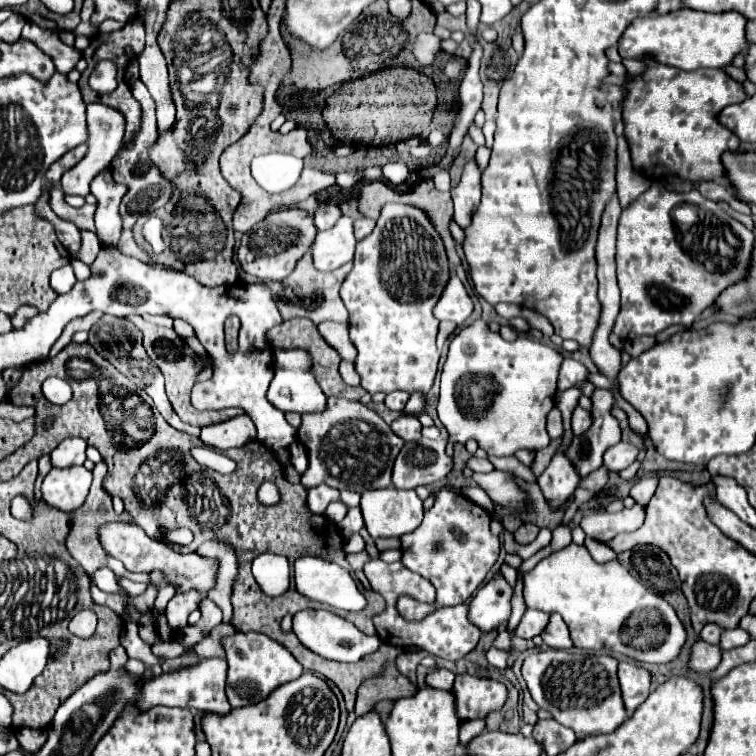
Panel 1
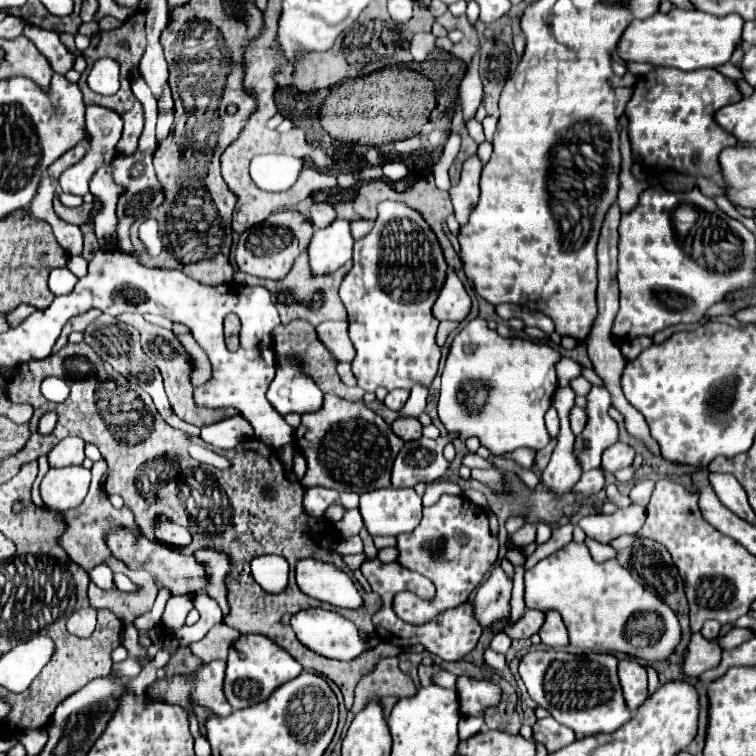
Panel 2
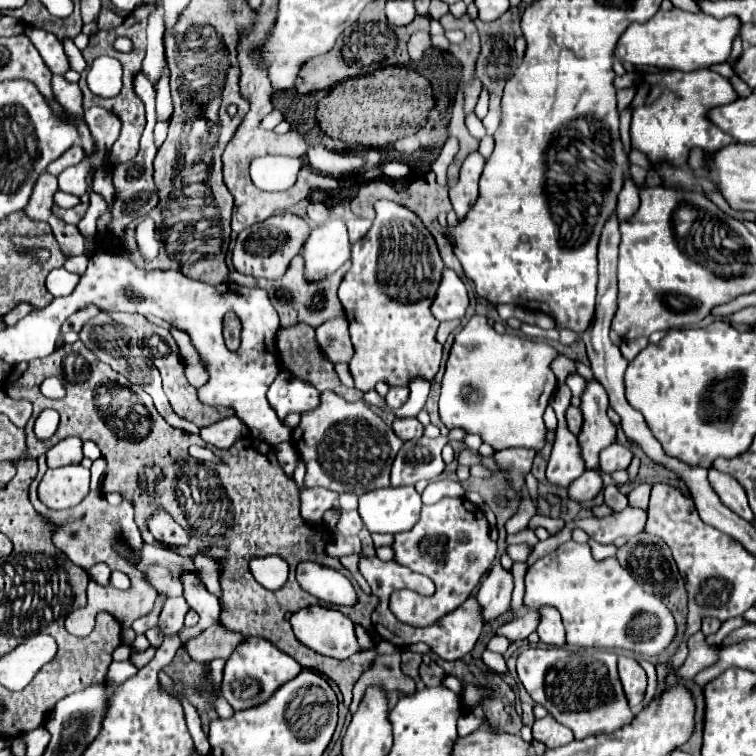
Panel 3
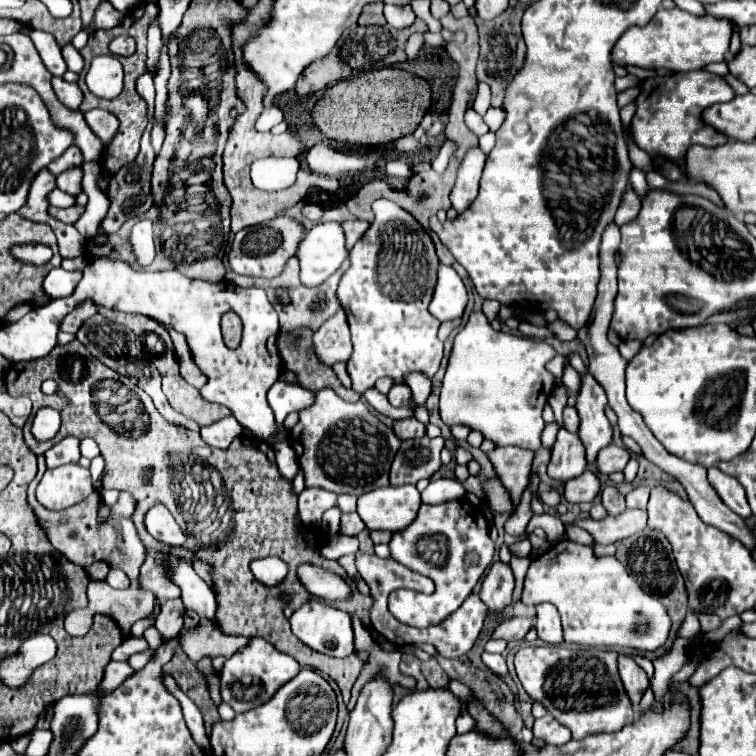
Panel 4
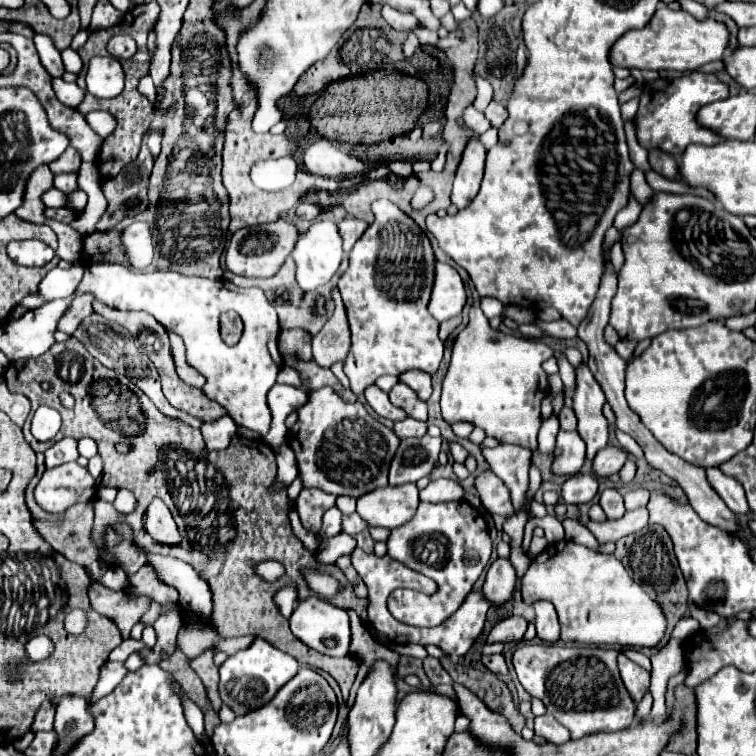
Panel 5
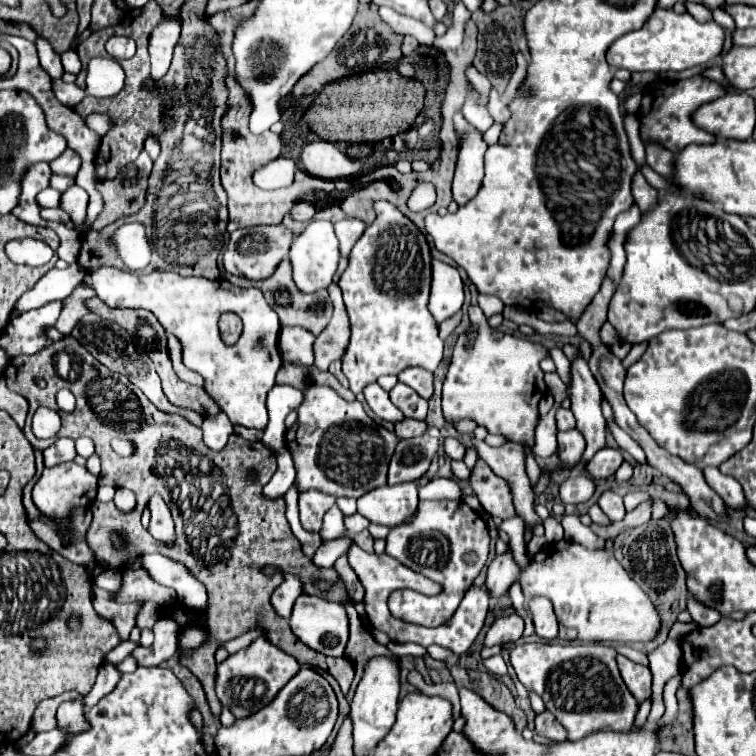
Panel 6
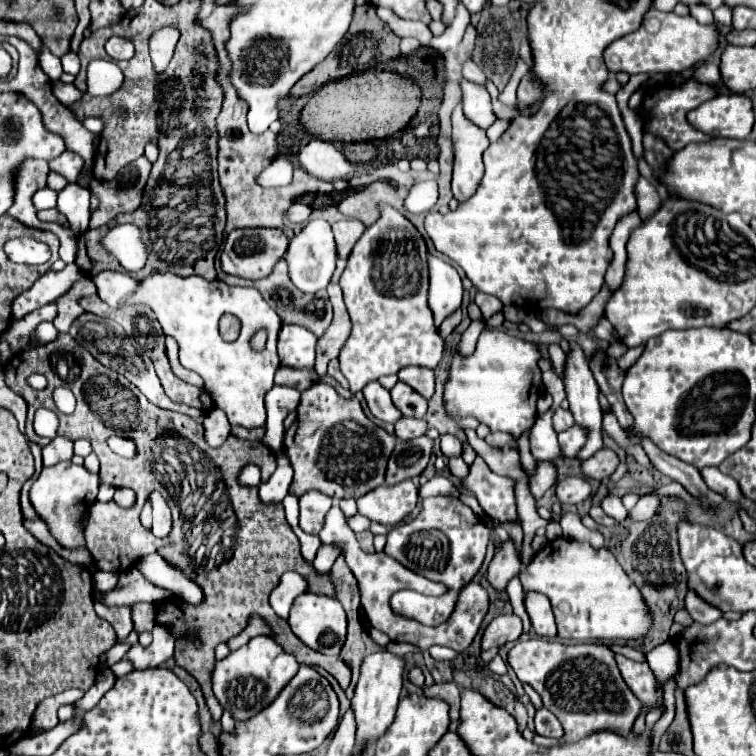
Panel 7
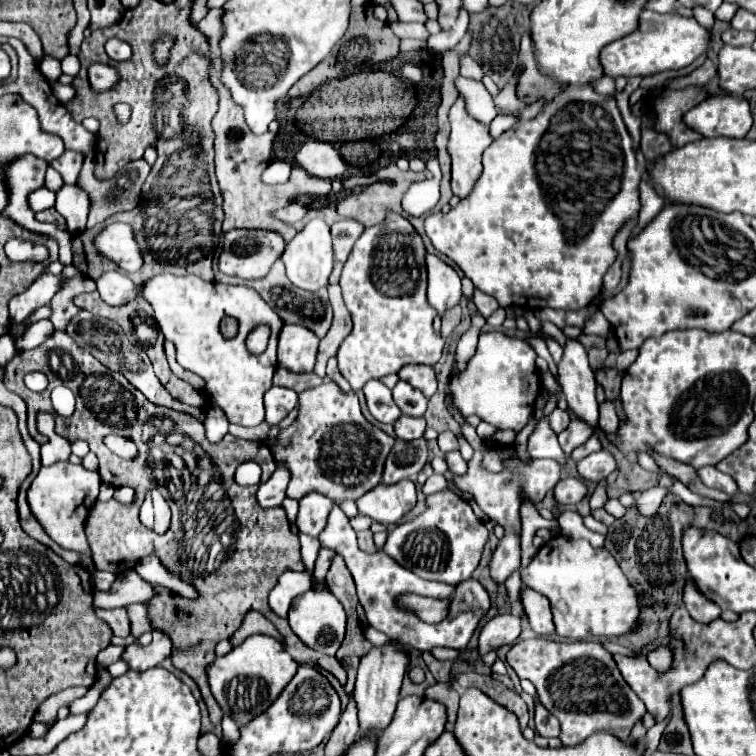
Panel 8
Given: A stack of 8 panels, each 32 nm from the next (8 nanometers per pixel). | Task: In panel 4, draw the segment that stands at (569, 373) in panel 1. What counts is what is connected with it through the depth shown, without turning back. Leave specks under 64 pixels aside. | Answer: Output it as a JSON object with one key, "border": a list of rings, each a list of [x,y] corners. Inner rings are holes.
{"border":[[[555,356],[548,364],[546,368],[554,374],[554,376],[558,376],[558,378],[562,378],[562,374],[564,374],[564,368],[566,368],[566,364],[568,364],[568,358],[566,356]]]}

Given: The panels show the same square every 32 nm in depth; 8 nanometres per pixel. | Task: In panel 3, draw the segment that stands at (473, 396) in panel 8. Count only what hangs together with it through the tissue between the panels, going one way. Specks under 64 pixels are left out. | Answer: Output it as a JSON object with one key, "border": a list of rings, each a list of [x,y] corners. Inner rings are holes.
{"border":[[[472,316],[468,324],[456,334],[446,362],[440,392],[440,420],[448,430],[462,428],[466,434],[478,434],[482,442],[492,446],[494,452],[506,448],[542,450],[546,446],[546,426],[542,414],[556,390],[556,376],[550,368],[556,356],[558,352],[546,342],[536,342],[512,334],[498,334],[492,326],[488,326],[484,316]]]}

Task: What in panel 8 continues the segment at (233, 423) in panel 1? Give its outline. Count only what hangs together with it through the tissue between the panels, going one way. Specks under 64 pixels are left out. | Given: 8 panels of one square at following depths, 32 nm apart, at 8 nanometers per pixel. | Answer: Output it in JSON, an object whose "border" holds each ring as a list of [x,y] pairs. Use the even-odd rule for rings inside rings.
{"border":[[[216,404],[208,406],[208,412],[206,412],[206,418],[204,418],[204,426],[206,426],[206,438],[212,442],[212,444],[218,444],[226,434],[228,434],[228,420],[222,412],[222,408],[218,408]]]}

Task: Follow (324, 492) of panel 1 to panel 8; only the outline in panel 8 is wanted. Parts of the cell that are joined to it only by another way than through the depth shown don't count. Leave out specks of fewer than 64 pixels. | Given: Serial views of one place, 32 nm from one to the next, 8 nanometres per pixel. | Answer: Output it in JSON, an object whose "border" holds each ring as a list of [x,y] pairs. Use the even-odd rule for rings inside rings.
{"border":[[[310,492],[300,500],[300,512],[296,520],[298,530],[308,536],[318,536],[326,526],[326,518],[330,510],[332,510],[332,500],[328,500],[322,494]]]}

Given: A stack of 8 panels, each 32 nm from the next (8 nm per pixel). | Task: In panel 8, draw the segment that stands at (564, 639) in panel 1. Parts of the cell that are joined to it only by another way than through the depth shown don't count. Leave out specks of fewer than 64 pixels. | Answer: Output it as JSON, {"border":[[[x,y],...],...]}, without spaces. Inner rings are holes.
{"border":[[[524,588],[522,590],[522,608],[528,616],[530,628],[538,632],[538,636],[552,636],[556,632],[554,622],[552,622],[552,612],[550,612],[550,602],[546,596]]]}

